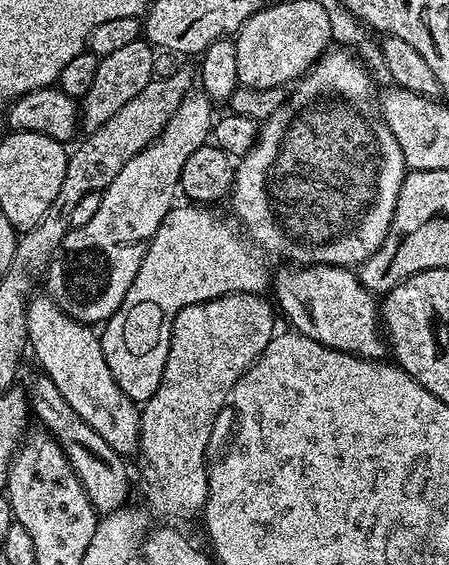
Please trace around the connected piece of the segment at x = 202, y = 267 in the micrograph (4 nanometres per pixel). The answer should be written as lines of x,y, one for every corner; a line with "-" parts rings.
175,206
164,218
160,230
150,239
148,250
144,254
144,262
140,262
140,270
128,286
128,294
124,294
124,302
120,302
117,310
105,321
100,332
104,358
108,362
108,370
112,370
112,378
135,402
144,402
156,394
160,386
160,378
164,378
164,366
168,362
170,349
170,331
174,325
176,314
182,308
193,304
203,304
205,300
213,300
216,296
226,296
230,292
265,293
272,284
271,269
266,269
244,241
225,224
202,206

